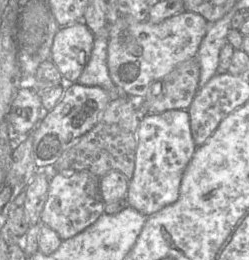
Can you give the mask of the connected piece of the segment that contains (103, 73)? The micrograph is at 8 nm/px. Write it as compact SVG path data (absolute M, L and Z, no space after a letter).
M95 36L90 59L77 79L77 83L86 86L99 86L112 97L124 95L113 83L107 65L108 37Z

